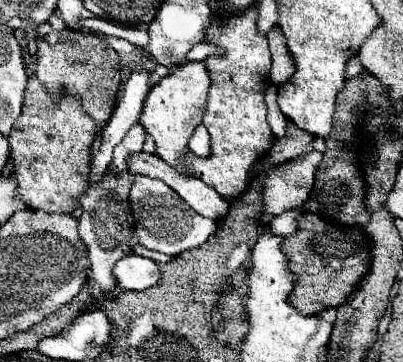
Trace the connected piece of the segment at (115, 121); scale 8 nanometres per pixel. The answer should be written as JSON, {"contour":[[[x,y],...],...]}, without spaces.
{"contour":[[[138,70],[138,72],[130,72],[128,76],[124,76],[122,94],[116,102],[114,114],[100,134],[98,152],[92,154],[92,172],[106,170],[106,166],[112,162],[114,146],[120,144],[126,132],[138,122],[140,108],[142,108],[146,94],[150,92],[152,78],[154,78],[154,72],[150,70]]]}

